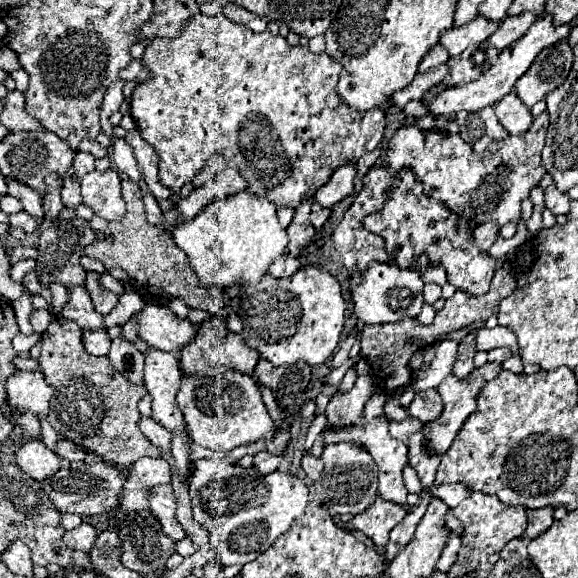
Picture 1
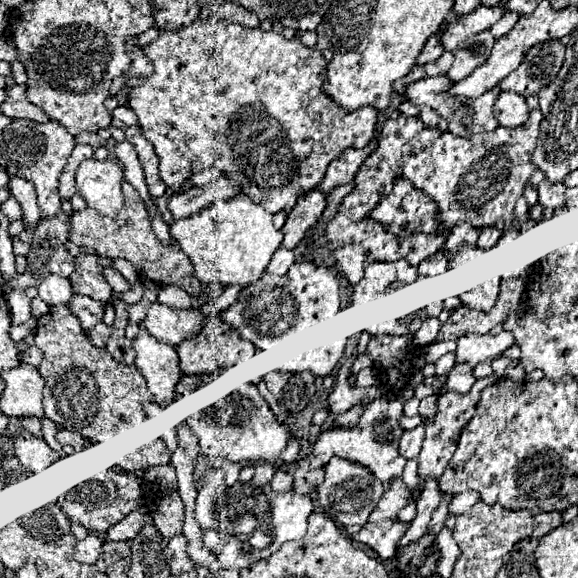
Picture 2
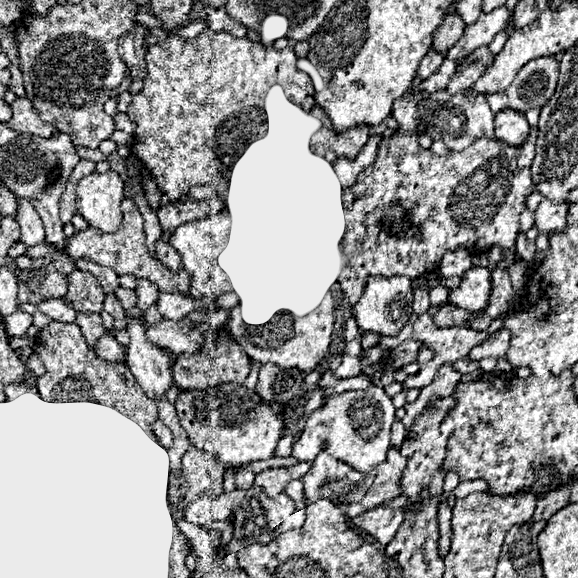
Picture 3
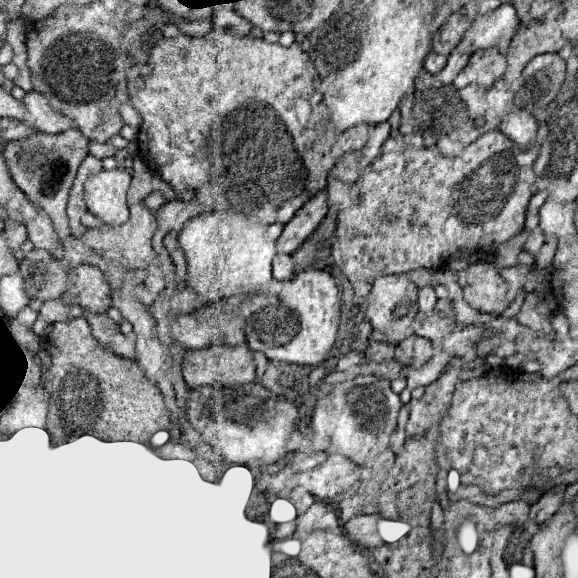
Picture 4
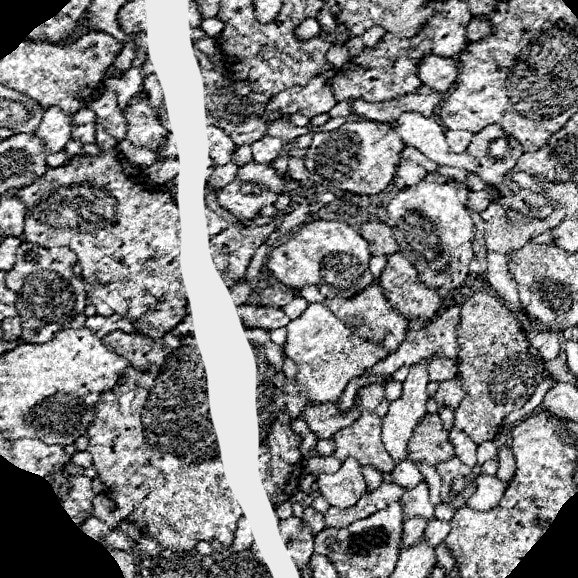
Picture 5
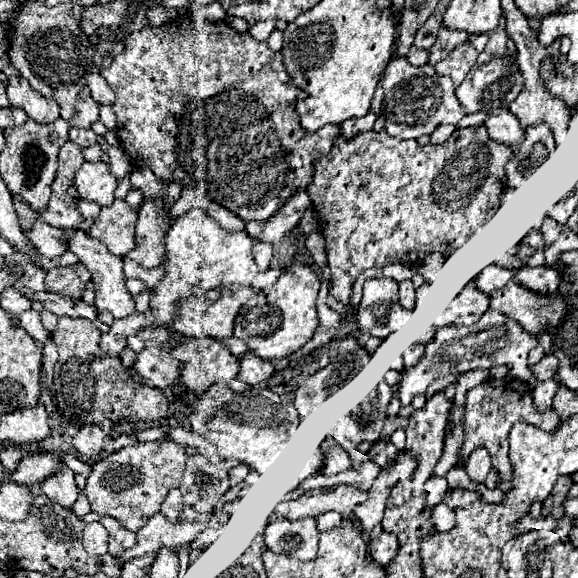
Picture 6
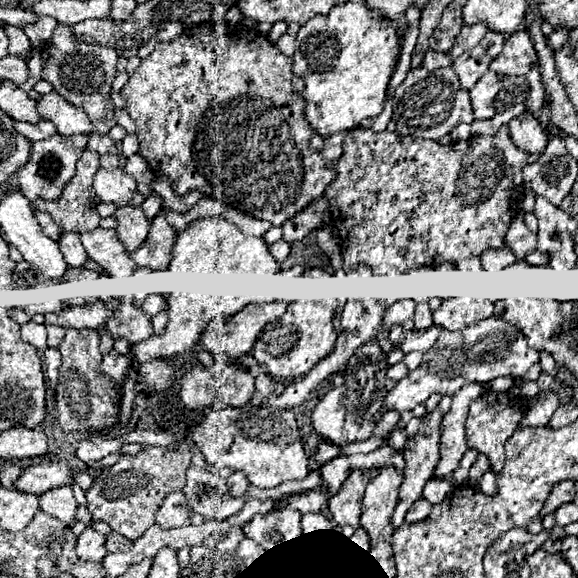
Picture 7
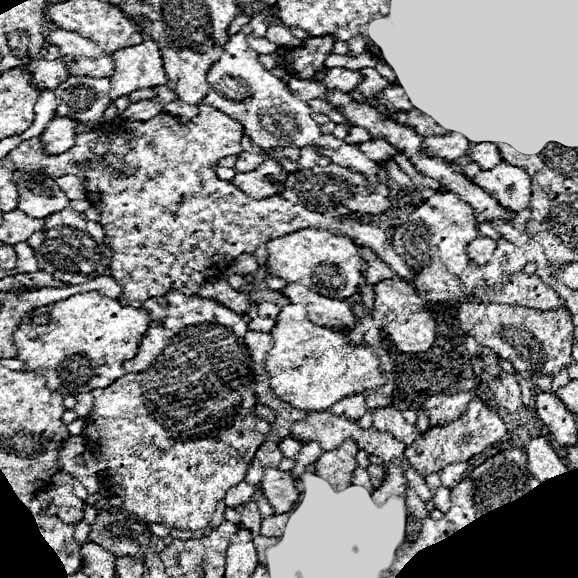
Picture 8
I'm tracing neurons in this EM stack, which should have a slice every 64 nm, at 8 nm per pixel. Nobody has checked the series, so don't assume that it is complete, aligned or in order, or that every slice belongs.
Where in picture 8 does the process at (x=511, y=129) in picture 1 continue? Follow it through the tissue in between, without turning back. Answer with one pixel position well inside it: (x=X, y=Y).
(x=59, y=136)

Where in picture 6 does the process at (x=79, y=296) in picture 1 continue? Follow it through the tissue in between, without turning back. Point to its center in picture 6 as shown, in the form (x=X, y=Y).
(x=113, y=343)

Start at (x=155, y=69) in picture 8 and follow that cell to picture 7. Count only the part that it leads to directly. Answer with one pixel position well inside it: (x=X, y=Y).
(x=556, y=231)

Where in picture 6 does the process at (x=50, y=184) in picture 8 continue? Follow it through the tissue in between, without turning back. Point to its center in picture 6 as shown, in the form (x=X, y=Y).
(x=486, y=87)

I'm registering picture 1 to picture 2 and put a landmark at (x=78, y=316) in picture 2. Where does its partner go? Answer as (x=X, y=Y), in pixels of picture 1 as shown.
(x=83, y=326)

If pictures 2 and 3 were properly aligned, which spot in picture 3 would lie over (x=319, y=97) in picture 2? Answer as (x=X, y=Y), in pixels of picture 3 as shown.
(x=315, y=108)

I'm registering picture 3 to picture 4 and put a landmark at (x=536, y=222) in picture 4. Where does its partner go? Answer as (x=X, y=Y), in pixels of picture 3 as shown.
(x=529, y=227)

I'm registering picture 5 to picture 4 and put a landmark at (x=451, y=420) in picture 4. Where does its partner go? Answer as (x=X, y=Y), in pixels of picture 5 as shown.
(x=296, y=78)

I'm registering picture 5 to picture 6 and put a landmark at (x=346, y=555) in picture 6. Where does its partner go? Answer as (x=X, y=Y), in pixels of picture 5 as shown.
(x=474, y=97)

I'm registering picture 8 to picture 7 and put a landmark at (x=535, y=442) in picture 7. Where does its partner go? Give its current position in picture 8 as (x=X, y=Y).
(x=300, y=7)

